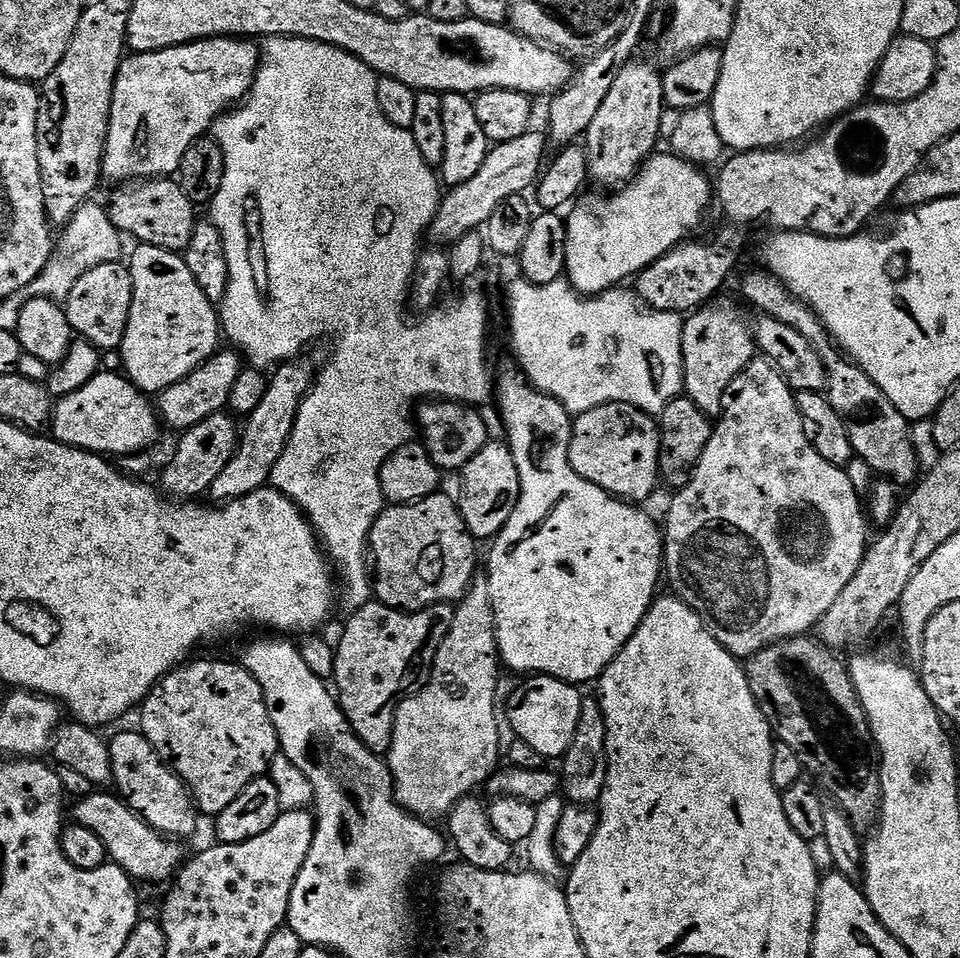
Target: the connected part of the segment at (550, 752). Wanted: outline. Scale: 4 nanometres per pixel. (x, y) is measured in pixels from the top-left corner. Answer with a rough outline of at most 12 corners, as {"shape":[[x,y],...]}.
{"shape":[[533,675],[512,696],[515,739],[546,758],[568,753],[585,697]]}

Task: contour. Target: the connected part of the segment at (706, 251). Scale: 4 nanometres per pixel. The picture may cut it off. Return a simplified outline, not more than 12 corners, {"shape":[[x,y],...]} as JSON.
{"shape":[[724,244],[678,245],[635,277],[649,308],[691,314],[736,268]]}

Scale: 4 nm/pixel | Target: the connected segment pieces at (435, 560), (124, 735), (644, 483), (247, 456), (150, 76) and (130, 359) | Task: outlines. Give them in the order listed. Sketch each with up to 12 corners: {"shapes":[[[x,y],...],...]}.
{"shapes":[[[445,494],[385,507],[368,535],[375,599],[464,599],[477,541]],[[143,732],[108,740],[121,800],[165,838],[198,809]],[[603,404],[575,417],[568,460],[612,496],[659,482],[660,430]],[[285,362],[246,418],[213,501],[265,487],[314,368]],[[260,48],[125,55],[103,175],[172,178],[252,89]],[[130,252],[123,375],[159,394],[222,344],[181,253]]]}

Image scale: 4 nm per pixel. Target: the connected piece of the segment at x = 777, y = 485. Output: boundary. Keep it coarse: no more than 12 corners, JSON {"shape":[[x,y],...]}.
{"shape":[[768,360],[662,528],[738,658],[811,633],[869,521]]}

